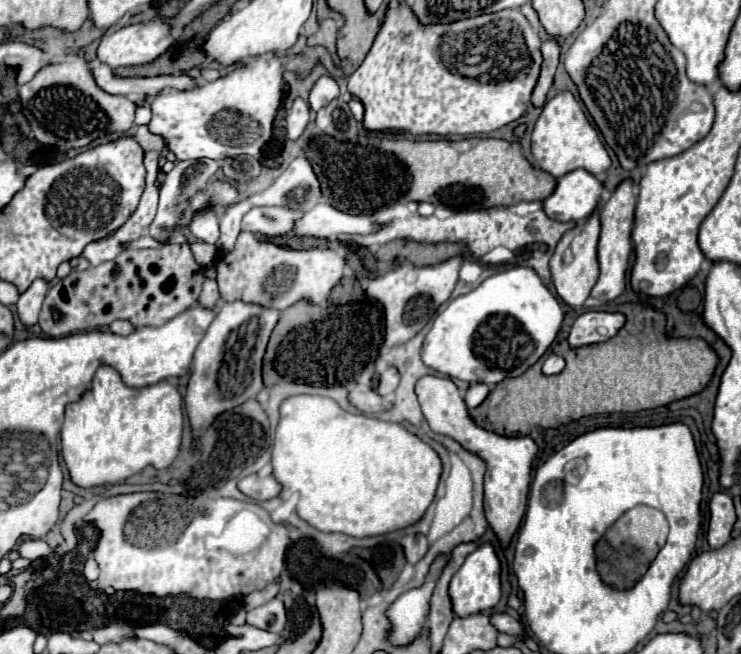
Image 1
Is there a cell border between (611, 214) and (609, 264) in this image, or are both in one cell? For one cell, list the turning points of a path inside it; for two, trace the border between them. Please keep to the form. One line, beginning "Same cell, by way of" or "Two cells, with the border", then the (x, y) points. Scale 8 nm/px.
Same cell, by way of (609, 238)

